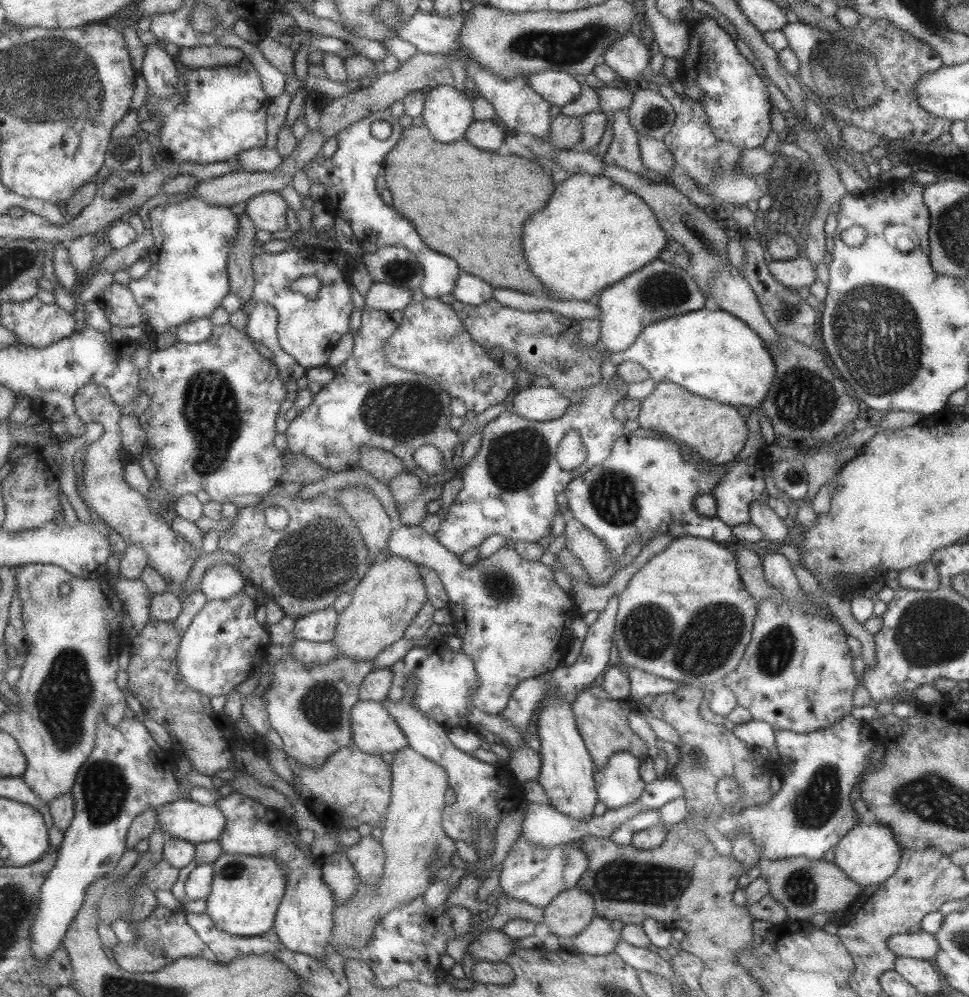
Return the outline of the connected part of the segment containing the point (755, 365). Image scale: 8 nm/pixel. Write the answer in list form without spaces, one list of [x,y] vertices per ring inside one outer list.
[[[712,306],[646,324],[636,340],[623,352],[611,355],[613,361],[640,364],[655,381],[669,381],[703,398],[728,406],[756,408],[760,435],[765,445],[774,442],[773,427],[761,412],[761,401],[774,375],[774,364],[764,340],[736,316]]]

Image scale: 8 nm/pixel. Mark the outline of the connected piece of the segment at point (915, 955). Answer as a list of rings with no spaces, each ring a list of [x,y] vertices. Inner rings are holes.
[[[917,931],[914,933],[899,933],[889,936],[886,940],[887,949],[895,957],[906,957],[916,960],[935,958],[939,945],[934,939],[934,935]]]

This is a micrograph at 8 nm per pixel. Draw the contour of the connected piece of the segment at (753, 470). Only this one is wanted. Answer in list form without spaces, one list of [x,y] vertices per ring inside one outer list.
[[[759,450],[749,458],[742,459],[739,462],[725,463],[726,471],[719,478],[717,486],[709,493],[715,500],[714,516],[727,526],[749,523],[748,508],[750,502],[754,500],[766,502],[768,492],[765,489],[763,469],[769,470],[772,464],[767,457],[767,452]]]

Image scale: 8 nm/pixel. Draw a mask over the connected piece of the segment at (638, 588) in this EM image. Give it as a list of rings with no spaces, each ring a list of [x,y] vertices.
[[[689,535],[681,536],[671,540],[670,544],[659,554],[649,558],[643,566],[640,566],[627,581],[625,588],[618,594],[618,609],[612,636],[614,645],[618,650],[620,662],[629,667],[640,668],[643,672],[673,680],[673,682],[683,682],[683,685],[695,685],[712,687],[721,683],[722,678],[731,672],[740,661],[747,643],[750,641],[752,624],[756,615],[758,603],[751,598],[751,595],[744,589],[742,580],[736,567],[736,560],[733,554],[724,548],[721,543],[711,540],[701,539]]]

